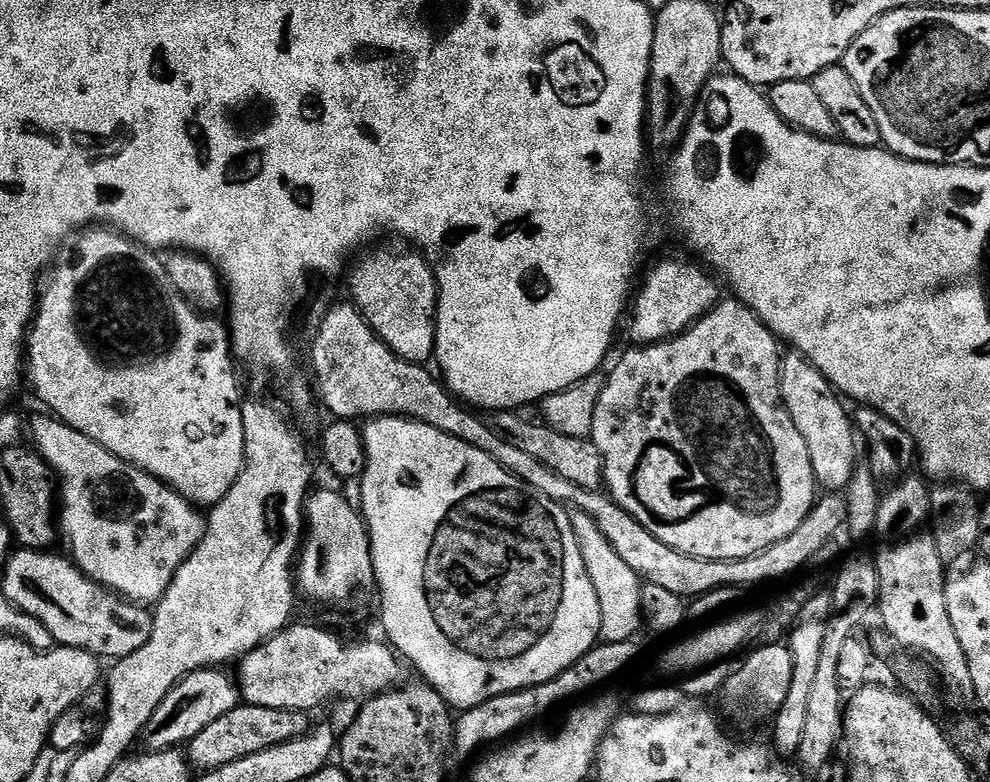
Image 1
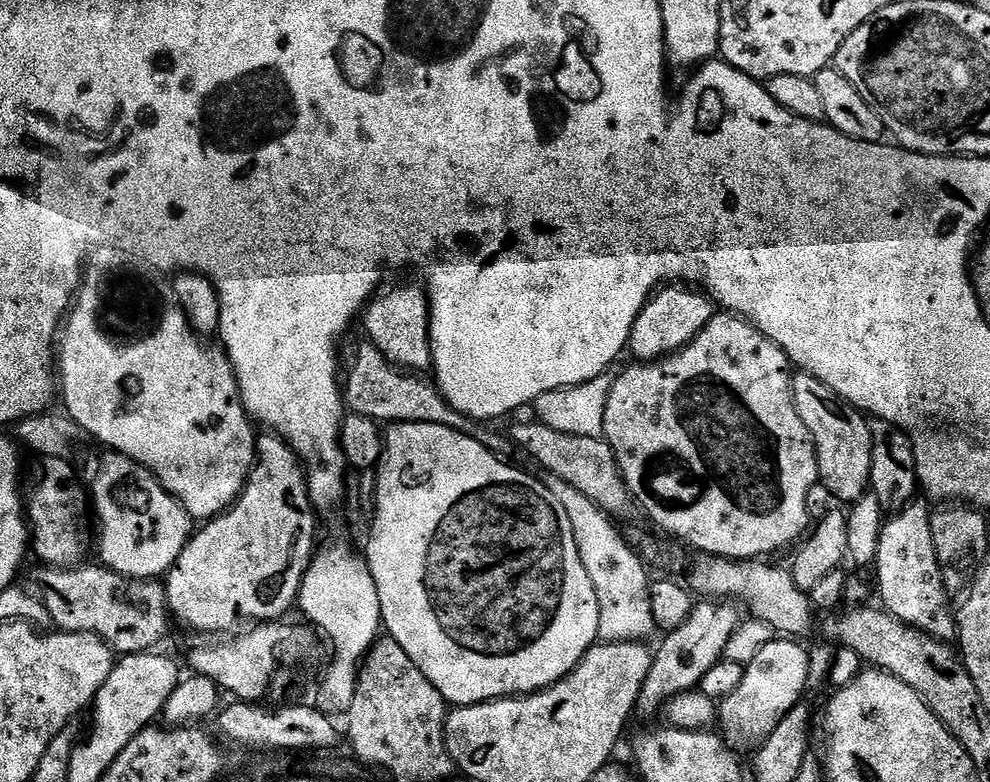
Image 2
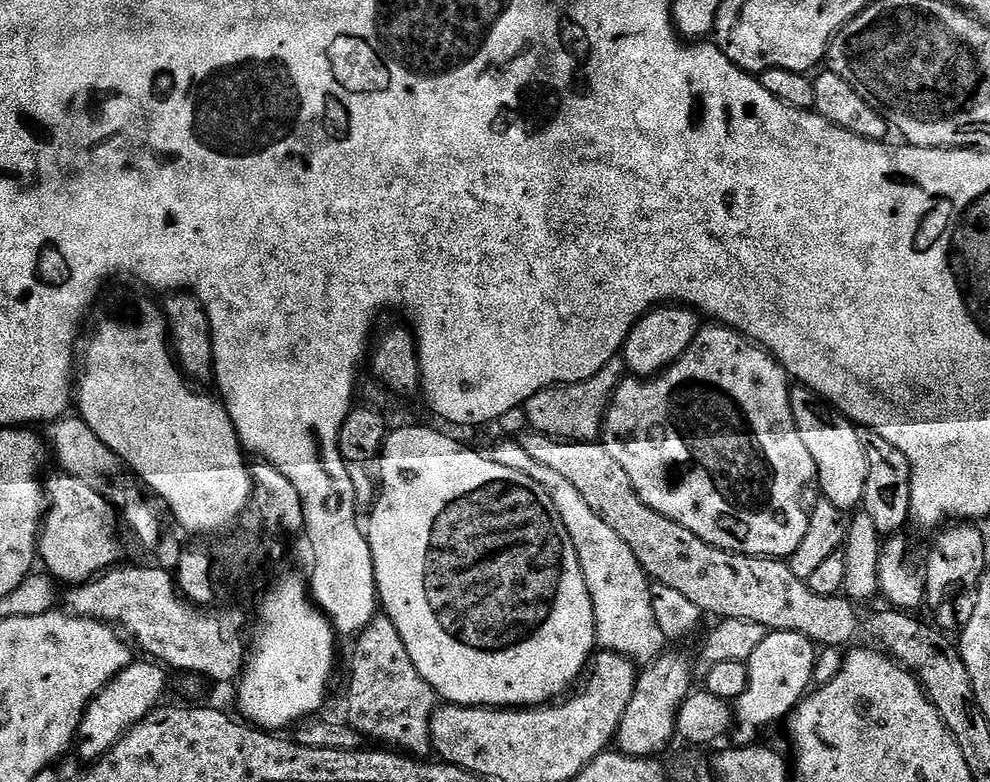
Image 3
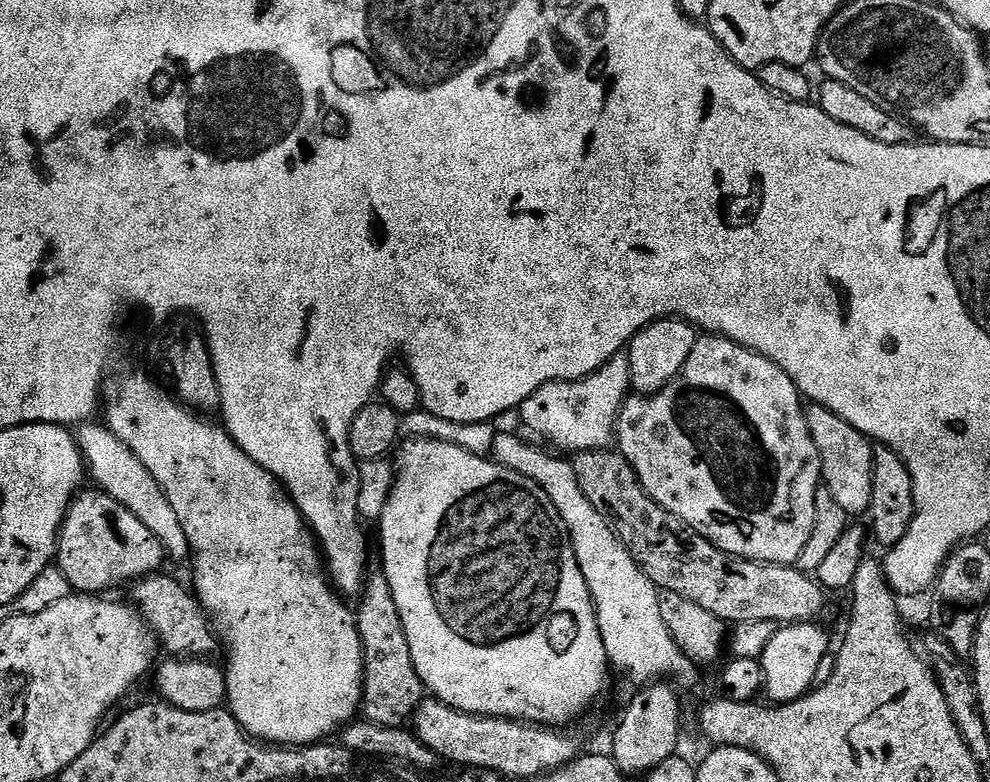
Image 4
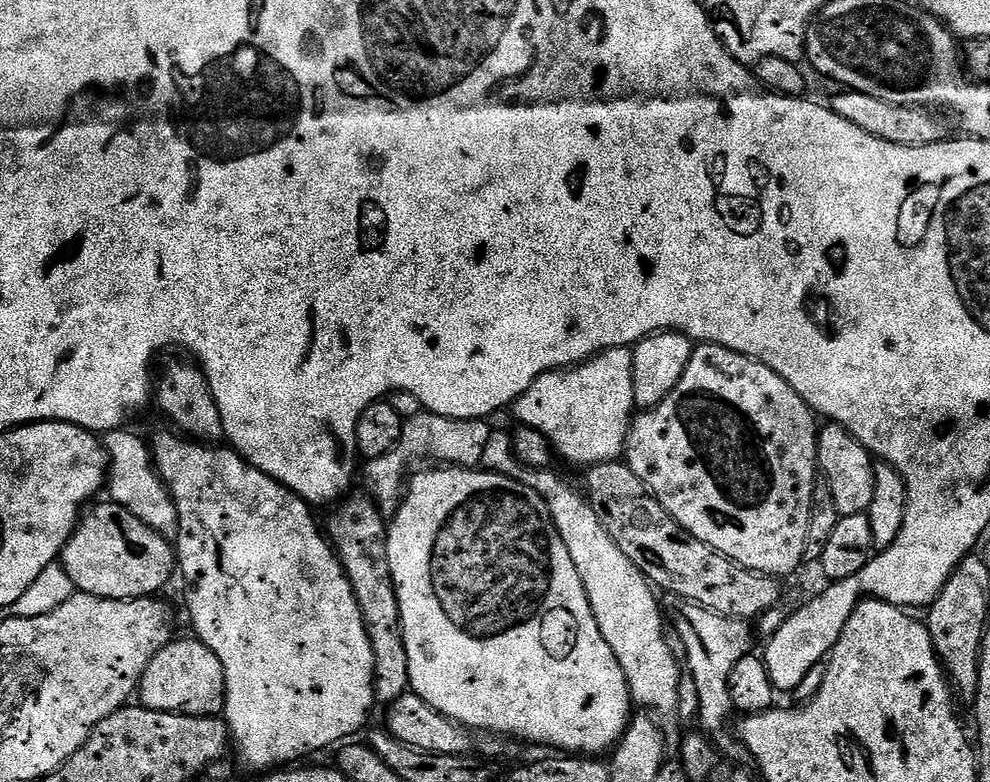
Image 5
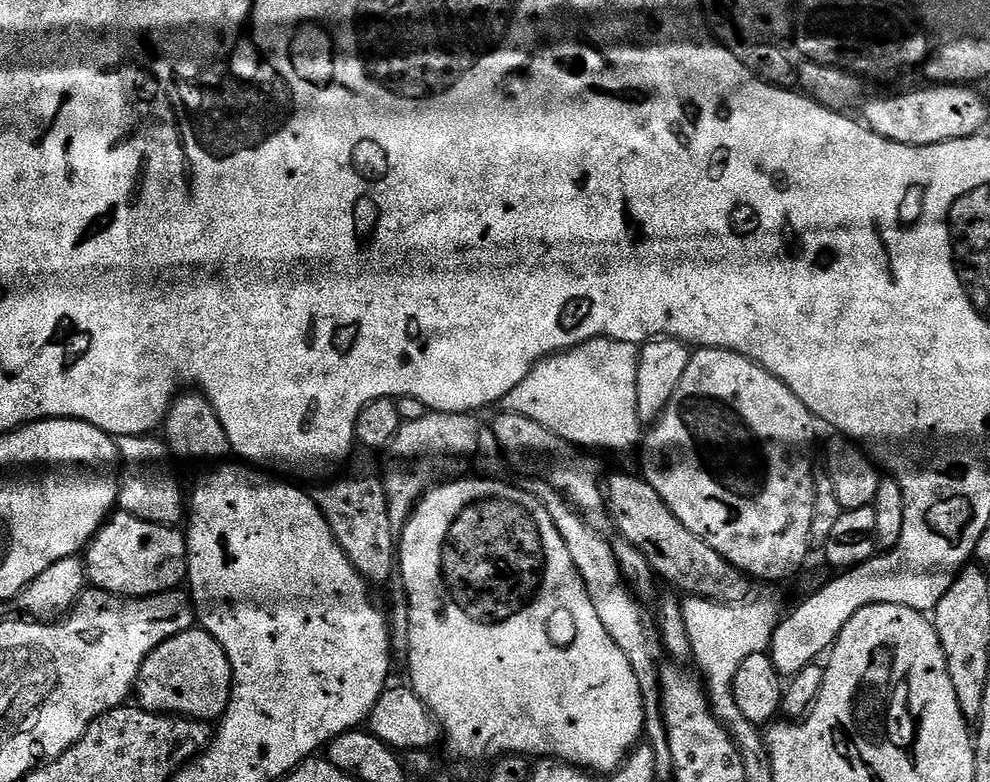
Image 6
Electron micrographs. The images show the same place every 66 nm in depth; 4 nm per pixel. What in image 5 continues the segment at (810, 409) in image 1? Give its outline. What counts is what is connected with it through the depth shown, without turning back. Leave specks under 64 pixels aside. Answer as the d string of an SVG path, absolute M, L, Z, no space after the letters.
M831 422L819 429L816 438L816 462L819 475L828 483L830 503L841 516L862 516L874 502L874 474L876 464L871 452L841 426Z

